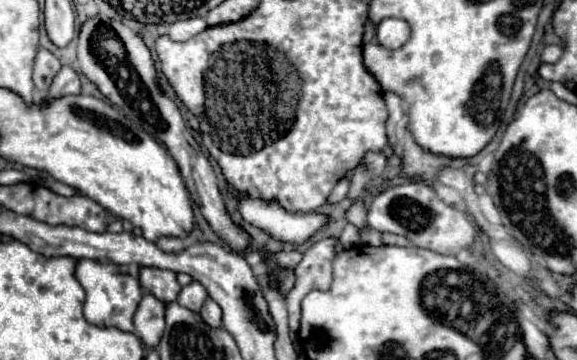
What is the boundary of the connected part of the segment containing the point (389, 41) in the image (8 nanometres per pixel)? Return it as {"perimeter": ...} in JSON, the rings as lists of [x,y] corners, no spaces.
{"perimeter":[[[386,18],[376,26],[376,38],[384,48],[400,48],[410,38],[410,26],[400,18]]]}

